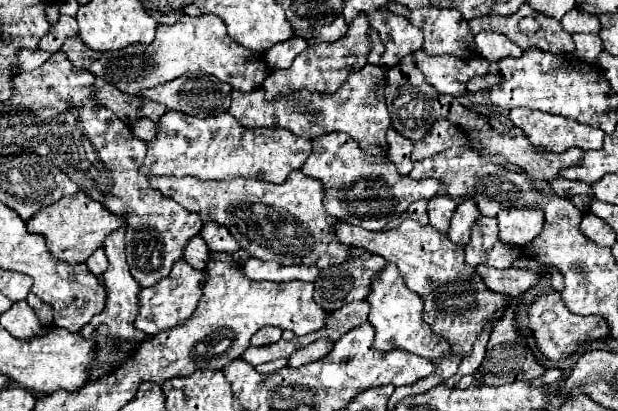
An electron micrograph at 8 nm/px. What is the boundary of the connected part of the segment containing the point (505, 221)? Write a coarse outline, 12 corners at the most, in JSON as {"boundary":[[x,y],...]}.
{"boundary":[[501,210],[499,238],[527,246],[543,230],[543,210]]}

